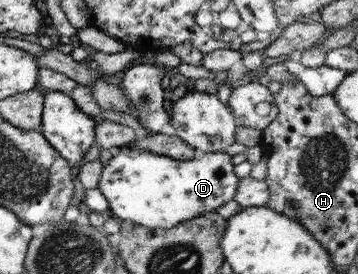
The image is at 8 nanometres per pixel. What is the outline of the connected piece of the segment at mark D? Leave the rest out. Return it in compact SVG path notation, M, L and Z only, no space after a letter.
M131 144L113 150L112 157L102 166L97 183L99 192L108 204L109 215L120 221L129 221L149 228L171 228L201 213L215 211L218 206L231 200L239 178L233 174L230 156L221 151L201 153L191 160L175 160L143 149L130 147Z

